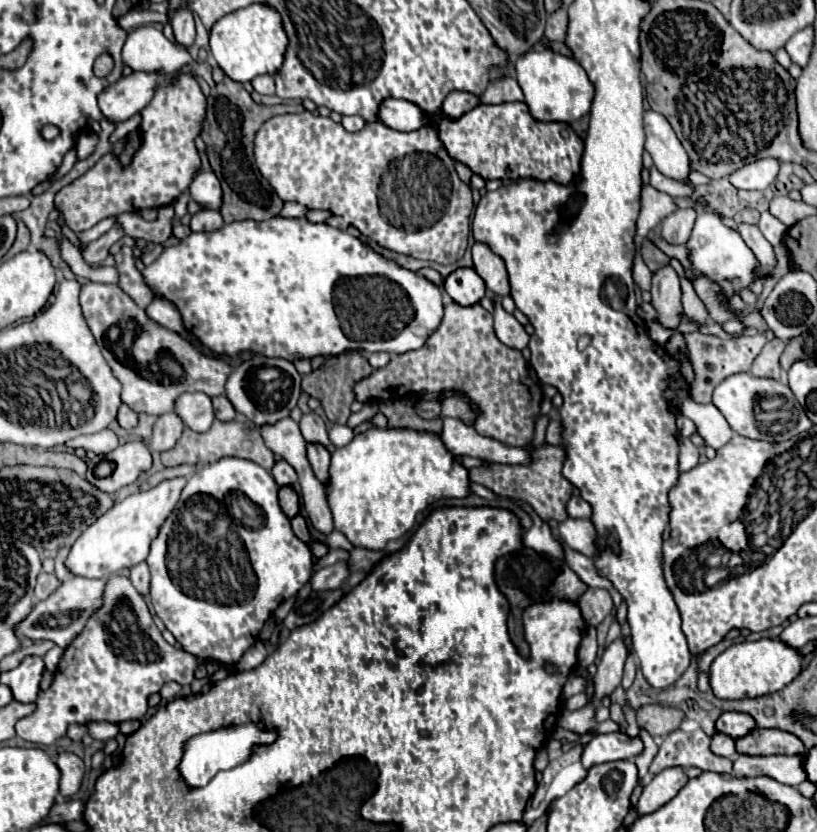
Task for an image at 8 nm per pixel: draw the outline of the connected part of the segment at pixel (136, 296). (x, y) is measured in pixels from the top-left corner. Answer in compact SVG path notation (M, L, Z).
M125 245L114 258L115 266L119 272L119 288L125 290L139 306L147 308L157 294L153 292L151 286L145 283L141 272L137 270L132 249Z

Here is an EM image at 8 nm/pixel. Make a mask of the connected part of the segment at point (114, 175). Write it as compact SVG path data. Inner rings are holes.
M177 74L169 84L159 84L151 102L141 110L141 126L139 126L141 146L133 154L131 164L121 166L121 162L115 154L105 154L83 176L79 176L77 180L73 180L65 188L61 188L61 192L57 192L55 208L63 214L67 226L73 232L81 232L109 216L119 216L123 212L133 212L133 210L143 210L143 208L161 208L161 206L173 204L189 188L191 180L195 178L197 170L201 168L201 158L195 148L195 138L201 134L203 120L205 120L205 108L207 108L207 98L203 96L195 76Z

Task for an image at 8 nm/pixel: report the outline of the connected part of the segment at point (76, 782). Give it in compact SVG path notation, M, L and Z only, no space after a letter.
M61 752L57 758L57 768L61 770L61 782L59 782L59 792L69 798L73 796L81 782L83 782L83 774L85 774L85 766L83 760L71 752Z

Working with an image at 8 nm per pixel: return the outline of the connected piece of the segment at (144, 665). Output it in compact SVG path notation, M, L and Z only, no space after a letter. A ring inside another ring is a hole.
M113 574L105 580L103 604L63 650L51 686L39 690L35 712L15 724L17 736L39 746L51 746L75 722L119 724L123 720L141 720L147 714L147 698L171 680L189 686L199 662L197 656L165 642L131 580ZM113 610L119 610L117 616L113 616Z

